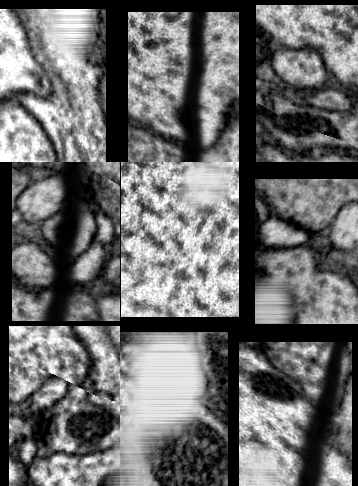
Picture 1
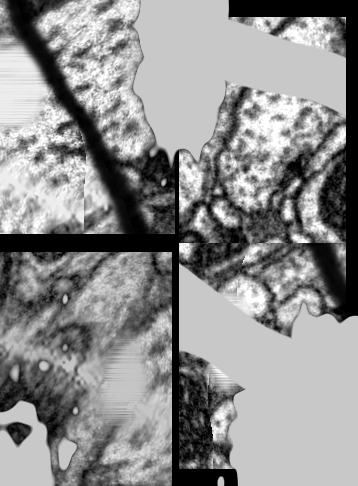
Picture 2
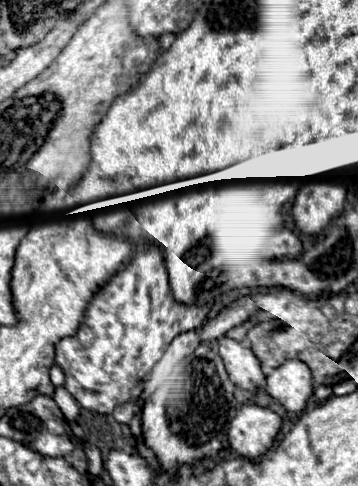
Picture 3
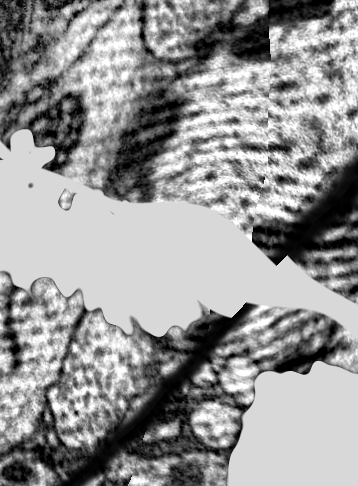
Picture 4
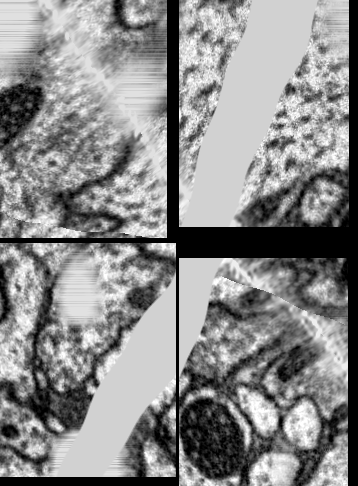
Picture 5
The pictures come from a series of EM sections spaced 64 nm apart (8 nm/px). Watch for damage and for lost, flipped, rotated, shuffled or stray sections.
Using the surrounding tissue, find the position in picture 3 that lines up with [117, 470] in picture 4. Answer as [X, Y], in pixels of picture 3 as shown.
[174, 467]

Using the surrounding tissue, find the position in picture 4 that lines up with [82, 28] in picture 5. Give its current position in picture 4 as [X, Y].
[128, 44]

